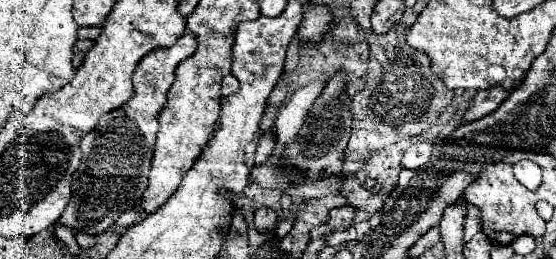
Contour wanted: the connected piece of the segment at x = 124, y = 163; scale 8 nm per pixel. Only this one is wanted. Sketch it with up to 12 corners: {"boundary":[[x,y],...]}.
{"boundary":[[196,37],[146,55],[84,135],[58,223],[98,235],[146,191],[158,111]]}

